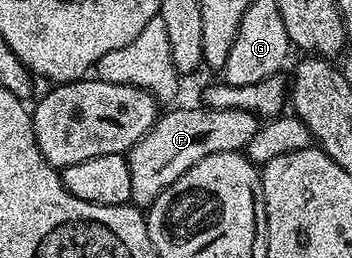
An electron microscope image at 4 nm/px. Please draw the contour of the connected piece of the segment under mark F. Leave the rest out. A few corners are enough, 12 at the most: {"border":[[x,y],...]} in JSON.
{"border":[[171,110],[125,157],[152,206],[197,160],[246,151],[244,110]]}

